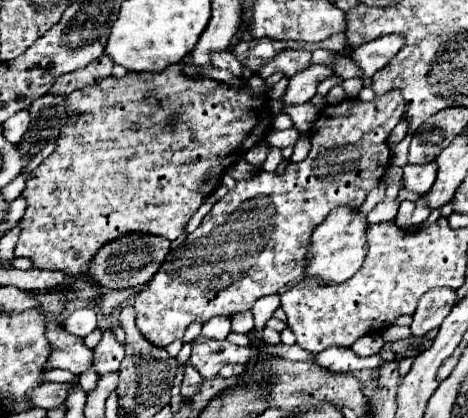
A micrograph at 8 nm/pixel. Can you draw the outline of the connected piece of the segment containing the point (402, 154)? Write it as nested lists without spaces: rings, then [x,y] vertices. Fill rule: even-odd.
[[[407,133],[404,139],[391,149],[392,165],[403,167],[408,164],[408,150],[412,137],[413,134]]]

